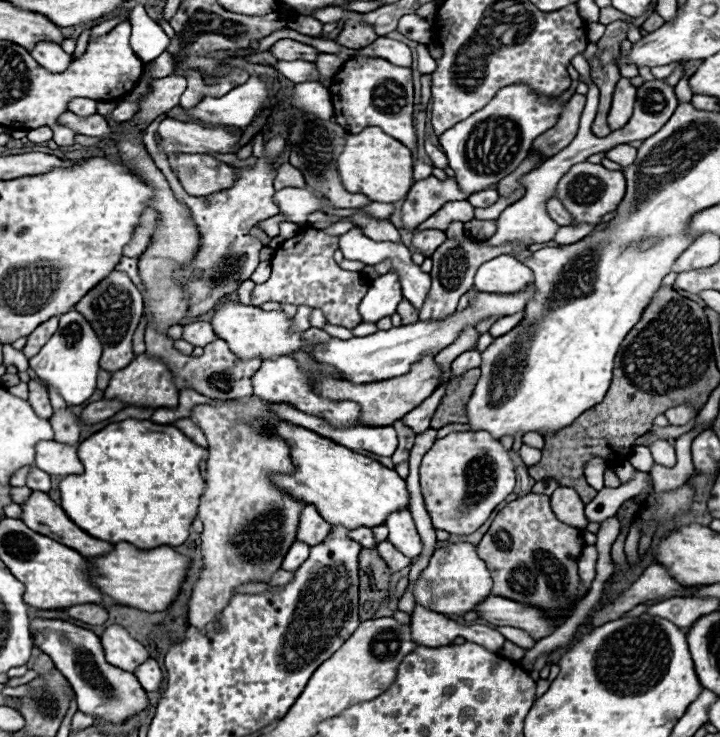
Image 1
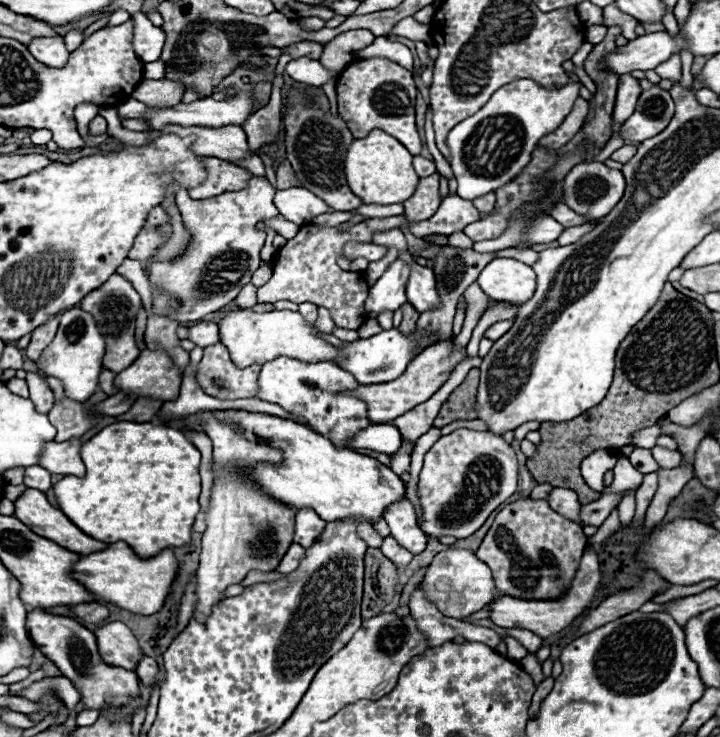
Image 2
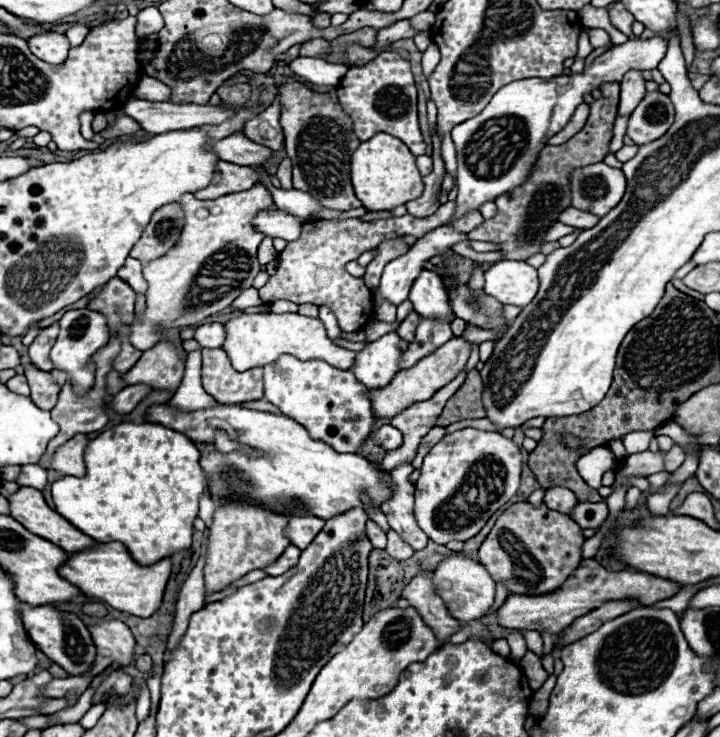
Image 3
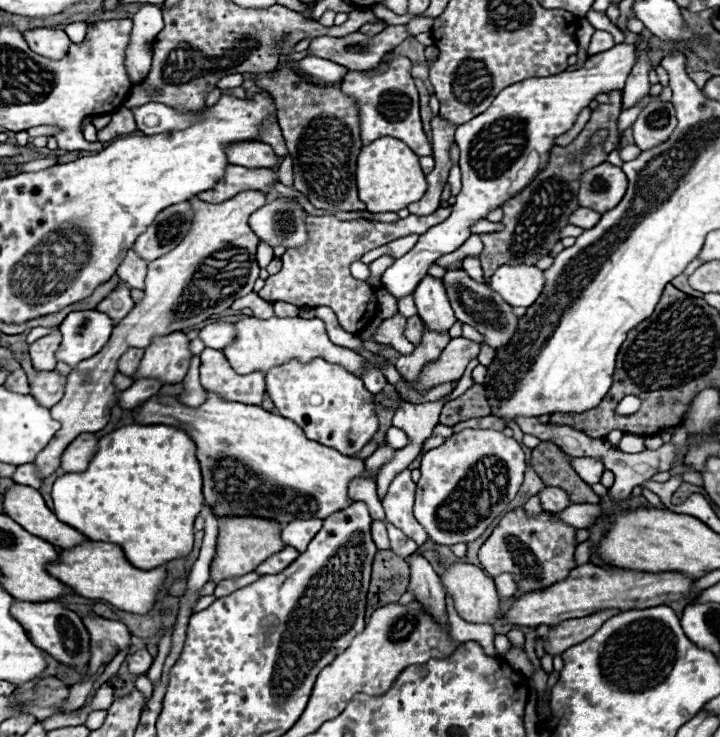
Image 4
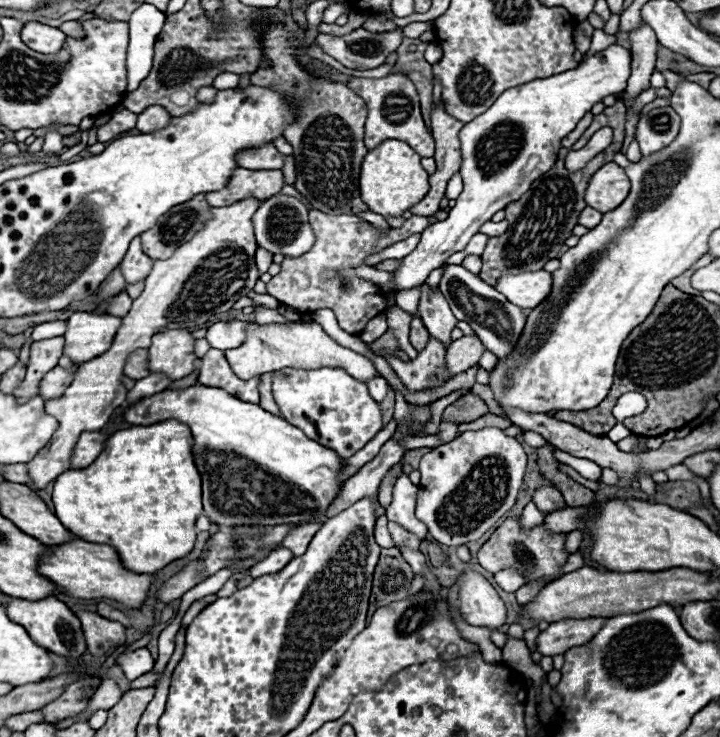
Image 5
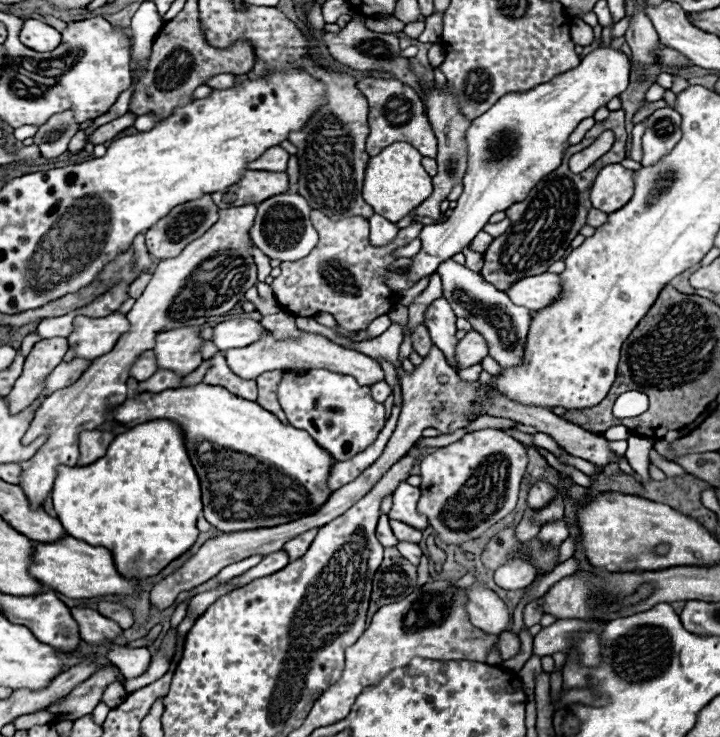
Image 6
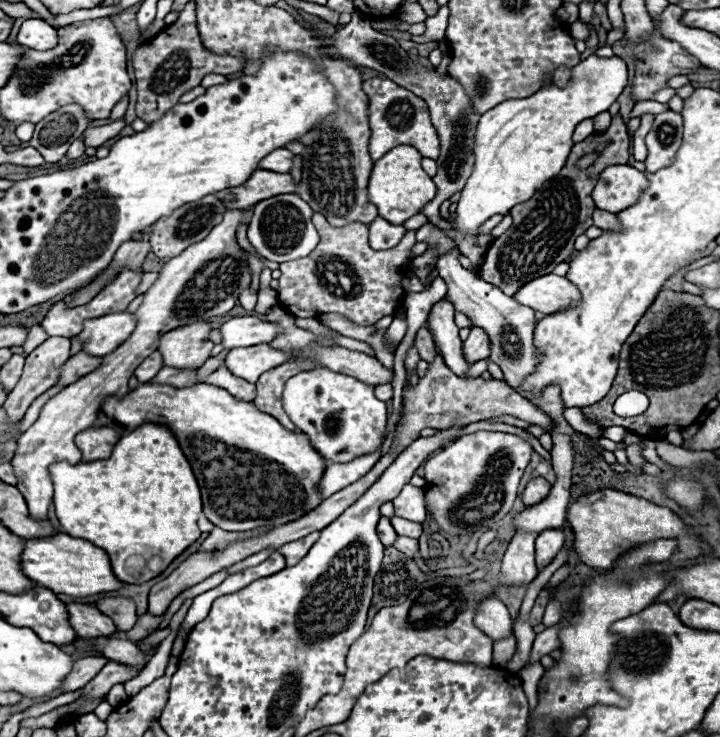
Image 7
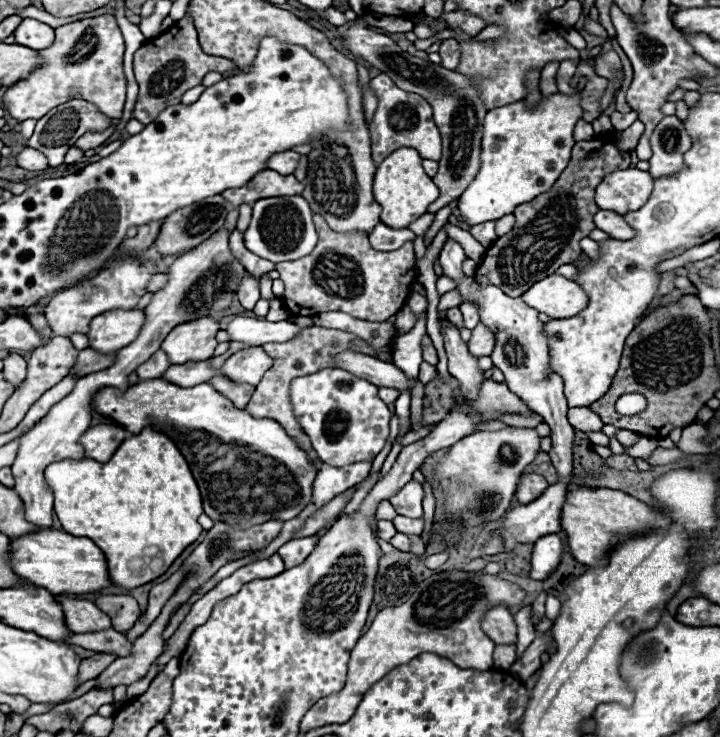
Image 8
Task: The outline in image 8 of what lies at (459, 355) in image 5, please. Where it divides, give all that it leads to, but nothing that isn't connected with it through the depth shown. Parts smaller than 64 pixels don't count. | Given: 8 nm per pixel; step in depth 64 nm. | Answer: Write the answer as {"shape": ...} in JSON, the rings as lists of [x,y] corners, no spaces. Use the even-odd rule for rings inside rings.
{"shape":[[[478,324],[472,330],[472,338],[468,342],[468,352],[476,358],[482,358],[482,356],[490,356],[492,348],[494,348],[494,334],[484,324]]]}

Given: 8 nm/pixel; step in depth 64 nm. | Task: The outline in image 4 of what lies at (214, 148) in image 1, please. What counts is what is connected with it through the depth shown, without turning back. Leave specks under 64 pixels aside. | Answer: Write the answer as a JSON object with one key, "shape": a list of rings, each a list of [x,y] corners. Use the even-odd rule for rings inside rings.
{"shape":[[[246,140],[224,146],[230,164],[244,164],[244,168],[272,168],[278,164],[278,156],[268,144]]]}

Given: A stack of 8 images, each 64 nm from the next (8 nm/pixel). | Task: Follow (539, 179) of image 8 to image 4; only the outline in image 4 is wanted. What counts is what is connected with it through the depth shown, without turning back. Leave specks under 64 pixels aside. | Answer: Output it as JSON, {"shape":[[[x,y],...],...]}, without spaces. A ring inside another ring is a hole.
{"shape":[[[616,44],[606,52],[590,56],[580,70],[566,70],[556,76],[528,78],[510,84],[494,98],[486,112],[474,116],[468,124],[460,124],[454,132],[454,140],[460,148],[462,190],[456,196],[452,214],[442,224],[436,224],[424,232],[408,254],[396,258],[394,264],[386,268],[382,274],[386,292],[396,300],[412,294],[436,258],[458,250],[470,238],[468,228],[476,220],[486,218],[492,208],[498,208],[504,200],[524,190],[532,182],[532,176],[546,166],[554,138],[568,132],[578,112],[598,94],[622,90],[638,56],[640,50],[636,44]]]}

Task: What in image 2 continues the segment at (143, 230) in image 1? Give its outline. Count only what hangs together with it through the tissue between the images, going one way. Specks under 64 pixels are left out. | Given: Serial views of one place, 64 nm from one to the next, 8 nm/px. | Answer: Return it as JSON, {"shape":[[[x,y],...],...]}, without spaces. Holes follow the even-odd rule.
{"shape":[[[160,206],[152,208],[146,218],[146,224],[138,232],[132,248],[128,250],[128,258],[146,262],[148,258],[154,256],[154,252],[160,248],[160,244],[164,244],[168,240],[170,232],[172,232],[172,228],[168,224],[166,212]]]}

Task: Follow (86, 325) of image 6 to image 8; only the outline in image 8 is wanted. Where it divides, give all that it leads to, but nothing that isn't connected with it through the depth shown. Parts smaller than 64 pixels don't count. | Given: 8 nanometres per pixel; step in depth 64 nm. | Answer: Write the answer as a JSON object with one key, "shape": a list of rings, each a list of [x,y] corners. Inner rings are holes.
{"shape":[[[112,310],[96,316],[90,322],[88,346],[96,352],[114,354],[118,348],[128,346],[140,332],[144,324],[142,310]]]}

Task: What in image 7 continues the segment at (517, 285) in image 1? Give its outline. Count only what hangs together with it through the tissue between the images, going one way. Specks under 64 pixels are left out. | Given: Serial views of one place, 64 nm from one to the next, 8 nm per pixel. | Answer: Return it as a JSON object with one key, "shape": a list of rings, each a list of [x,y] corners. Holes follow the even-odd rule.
{"shape":[[[546,274],[538,280],[530,280],[528,284],[524,284],[514,294],[514,298],[536,312],[552,314],[576,304],[580,300],[580,292],[564,276]]]}

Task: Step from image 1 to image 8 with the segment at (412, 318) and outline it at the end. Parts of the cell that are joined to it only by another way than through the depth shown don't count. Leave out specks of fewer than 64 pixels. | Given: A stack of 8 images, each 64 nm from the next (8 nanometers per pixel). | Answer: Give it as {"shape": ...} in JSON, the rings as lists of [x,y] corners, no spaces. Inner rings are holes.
{"shape":[[[428,334],[422,336],[422,358],[432,366],[438,364],[438,354],[436,354],[436,348],[432,346],[432,340]]]}

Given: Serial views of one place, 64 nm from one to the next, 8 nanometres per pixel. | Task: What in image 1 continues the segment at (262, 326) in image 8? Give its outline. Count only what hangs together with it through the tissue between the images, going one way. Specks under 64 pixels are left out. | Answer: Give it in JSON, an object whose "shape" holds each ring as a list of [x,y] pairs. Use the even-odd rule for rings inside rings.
{"shape":[[[192,322],[182,326],[182,340],[188,340],[192,346],[202,346],[210,344],[216,340],[216,334],[208,322]]]}

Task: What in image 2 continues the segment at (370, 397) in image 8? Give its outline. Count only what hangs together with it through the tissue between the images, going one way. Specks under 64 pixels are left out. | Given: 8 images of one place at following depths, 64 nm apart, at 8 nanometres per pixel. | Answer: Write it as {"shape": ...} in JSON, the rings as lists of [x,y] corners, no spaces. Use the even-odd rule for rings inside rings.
{"shape":[[[278,356],[276,360],[262,364],[258,376],[258,398],[280,404],[288,412],[302,416],[314,432],[332,440],[338,448],[348,448],[350,436],[370,426],[370,420],[366,416],[366,404],[362,400],[346,394],[336,394],[358,386],[354,382],[356,380],[348,376],[348,372],[344,372],[340,366],[332,362],[308,364],[296,358]]]}

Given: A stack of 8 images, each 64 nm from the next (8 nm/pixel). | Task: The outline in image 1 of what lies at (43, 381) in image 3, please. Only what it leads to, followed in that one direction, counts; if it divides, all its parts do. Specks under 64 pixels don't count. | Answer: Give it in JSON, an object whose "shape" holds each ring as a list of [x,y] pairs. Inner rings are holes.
{"shape":[[[30,380],[30,382],[28,382],[28,388],[30,388],[30,398],[28,398],[28,402],[32,404],[34,412],[36,412],[40,418],[48,420],[48,418],[52,416],[52,406],[50,406],[50,398],[48,398],[46,386],[44,386],[42,382]]]}

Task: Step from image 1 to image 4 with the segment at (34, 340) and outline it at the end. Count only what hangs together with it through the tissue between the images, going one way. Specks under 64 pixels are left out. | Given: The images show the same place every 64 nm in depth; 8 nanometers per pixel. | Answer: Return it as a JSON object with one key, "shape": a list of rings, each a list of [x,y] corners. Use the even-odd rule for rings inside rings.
{"shape":[[[54,330],[48,336],[36,340],[34,344],[30,344],[30,358],[32,358],[32,366],[36,370],[54,370],[56,368],[56,346],[60,344],[60,332]]]}

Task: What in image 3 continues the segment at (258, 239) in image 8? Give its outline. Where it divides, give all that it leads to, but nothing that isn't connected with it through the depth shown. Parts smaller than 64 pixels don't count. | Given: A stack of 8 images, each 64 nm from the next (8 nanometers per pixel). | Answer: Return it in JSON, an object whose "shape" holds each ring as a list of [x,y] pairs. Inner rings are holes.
{"shape":[[[276,210],[272,214],[260,214],[258,216],[258,230],[266,236],[284,238],[284,240],[292,242],[292,240],[300,238],[302,224],[294,216]]]}

